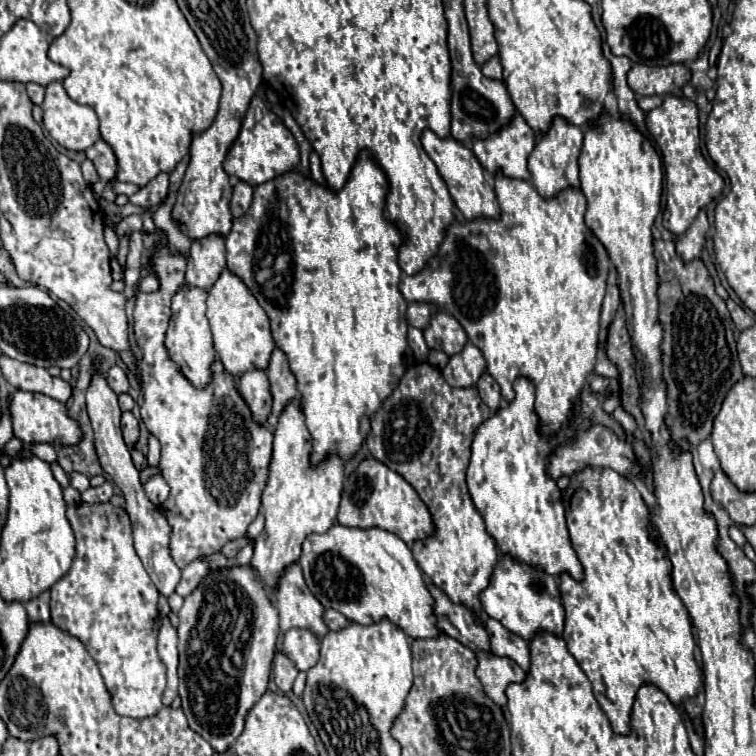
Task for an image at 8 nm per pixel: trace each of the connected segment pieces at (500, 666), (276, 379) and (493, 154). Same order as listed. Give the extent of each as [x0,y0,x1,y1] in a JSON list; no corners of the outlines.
[[476,650,526,708],[268,346,298,426],[472,112,536,180]]

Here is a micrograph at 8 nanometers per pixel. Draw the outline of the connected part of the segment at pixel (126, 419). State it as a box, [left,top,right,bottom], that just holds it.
[122,412,140,448]

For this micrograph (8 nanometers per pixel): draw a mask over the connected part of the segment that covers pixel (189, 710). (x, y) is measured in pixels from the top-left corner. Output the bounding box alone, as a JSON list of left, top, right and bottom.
[178,564,278,752]

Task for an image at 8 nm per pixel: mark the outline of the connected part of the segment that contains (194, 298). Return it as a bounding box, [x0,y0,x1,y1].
[166,284,216,386]

